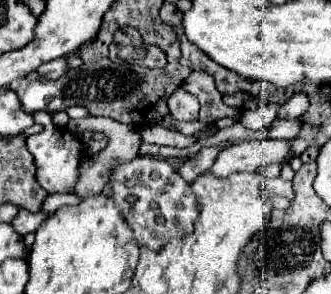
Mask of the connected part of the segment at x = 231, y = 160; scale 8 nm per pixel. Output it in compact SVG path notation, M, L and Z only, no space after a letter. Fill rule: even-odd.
M252 140L224 148L210 172L218 178L226 178L234 172L258 172L270 164L282 166L286 162L288 140Z

